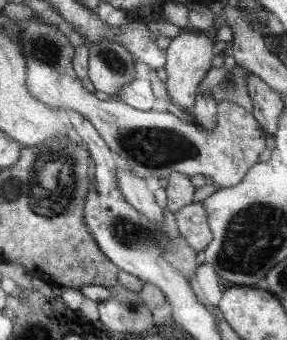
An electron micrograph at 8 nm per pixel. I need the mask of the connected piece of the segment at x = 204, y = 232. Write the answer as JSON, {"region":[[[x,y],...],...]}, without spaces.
{"region":[[[191,202],[189,206],[181,207],[172,215],[176,219],[180,237],[184,238],[193,251],[201,255],[212,240],[212,231],[208,226],[207,210],[204,209],[203,202]]]}

